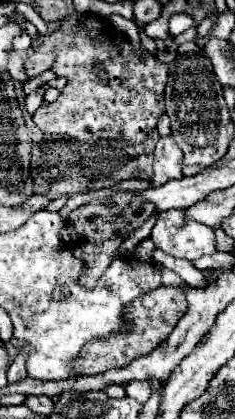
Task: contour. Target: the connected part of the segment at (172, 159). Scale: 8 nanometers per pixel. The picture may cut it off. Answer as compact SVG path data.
M165 135L159 137L157 145L155 145L155 161L153 161L153 185L163 185L169 179L181 179L181 163L183 159L183 151L179 149L179 145L175 143L173 135Z

